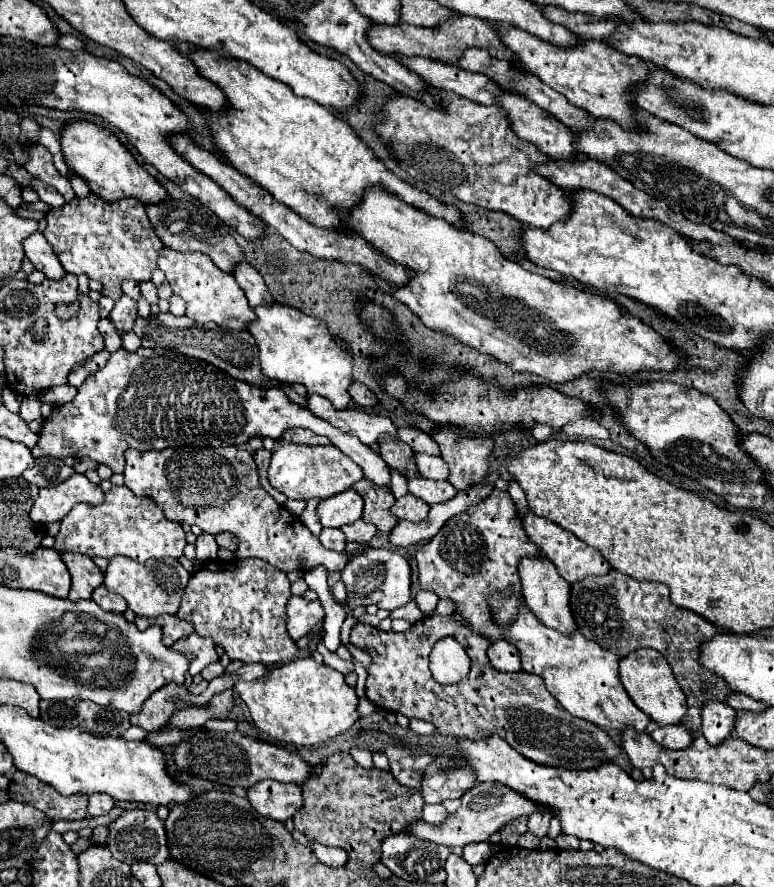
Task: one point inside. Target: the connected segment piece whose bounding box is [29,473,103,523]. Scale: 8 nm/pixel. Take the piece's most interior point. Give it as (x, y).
(53, 503)

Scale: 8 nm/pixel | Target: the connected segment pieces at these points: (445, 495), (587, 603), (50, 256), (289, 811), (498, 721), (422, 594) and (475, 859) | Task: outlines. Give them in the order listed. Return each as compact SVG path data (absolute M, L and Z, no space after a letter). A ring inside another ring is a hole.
M413 477L413 479L407 479L407 483L409 483L409 493L423 499L429 505L445 503L445 501L449 501L457 495L457 489L447 481L433 481L433 479L425 479L425 477Z
M611 569L607 575L587 577L571 585L571 611L579 631L585 637L599 643L603 649L613 651L619 657L625 657L641 647L651 647L665 655L675 673L677 683L687 695L689 711L683 723L693 733L697 733L701 725L701 705L707 699L725 701L731 693L731 689L721 677L705 671L697 663L699 645L711 639L719 631L719 627L711 625L701 615L689 609L673 605L669 599L667 585L653 581L637 581L633 577L627 577L625 573L619 573L617 569Z
M33 233L31 237L27 237L23 241L25 247L25 255L29 257L29 261L35 265L35 269L43 271L45 277L49 279L61 279L65 275L65 269L61 267L57 255L51 249L51 243L45 239L43 233Z
M261 781L247 789L247 799L259 815L285 821L301 807L301 785Z
M455 615L423 617L405 633L385 633L377 627L357 623L351 629L351 643L357 647L373 647L379 653L367 669L367 699L383 711L429 721L441 735L455 739L489 739L489 735L499 735L533 763L573 771L597 769L605 761L617 759L621 753L621 747L601 727L571 717L547 691L545 681L539 675L525 671L495 671L485 653L489 641L481 633L463 627ZM447 635L455 637L471 659L469 675L455 685L437 683L429 671L429 653L433 645Z
M419 591L417 593L417 597L415 597L415 603L417 603L417 607L425 613L425 615L429 615L429 613L433 613L435 611L435 605L437 605L437 595L433 595L433 593L429 593L429 591Z
M481 841L481 843L471 843L469 847L463 847L463 859L471 865L481 863L483 859L487 859L491 855L491 845L489 841Z

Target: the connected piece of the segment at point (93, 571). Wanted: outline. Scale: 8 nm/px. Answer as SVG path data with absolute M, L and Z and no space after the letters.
M61 553L63 563L67 565L71 573L71 591L69 599L91 599L91 593L95 587L103 583L103 571L93 563L93 559L77 553Z

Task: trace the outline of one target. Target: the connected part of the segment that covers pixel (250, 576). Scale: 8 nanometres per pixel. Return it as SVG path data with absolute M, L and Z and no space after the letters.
M215 559L201 565L189 579L177 615L195 625L195 633L213 639L231 661L285 663L299 655L299 647L285 631L285 603L291 599L283 571L261 559Z

